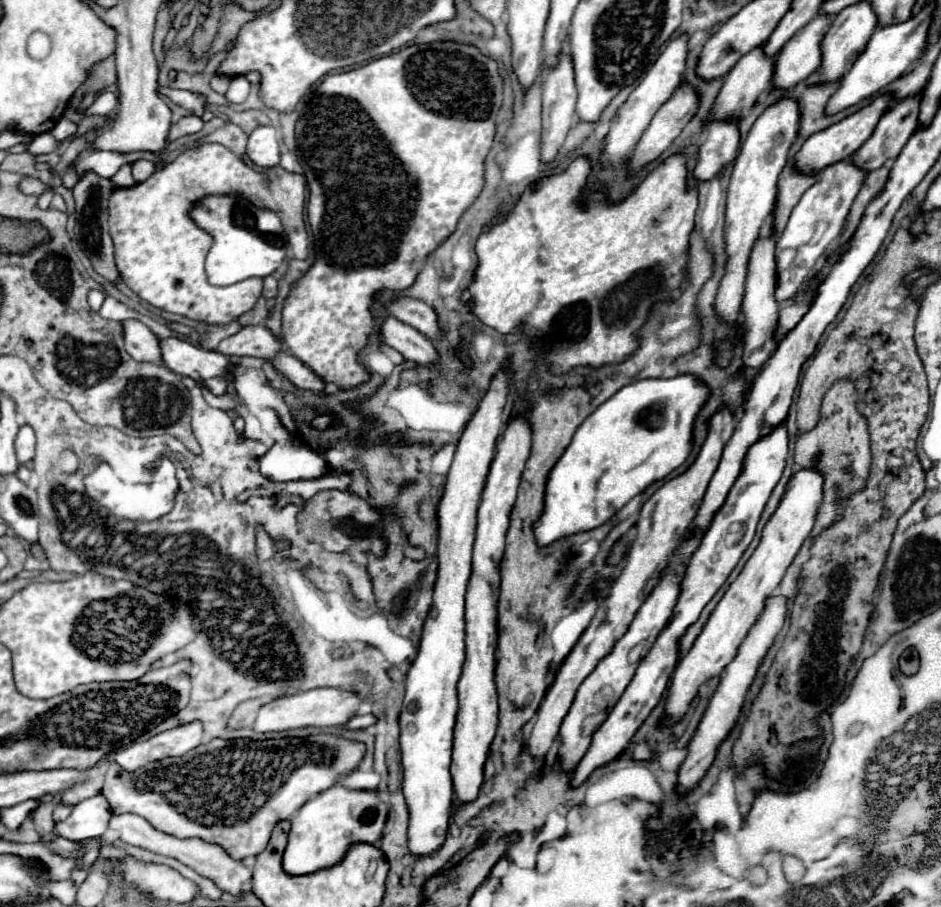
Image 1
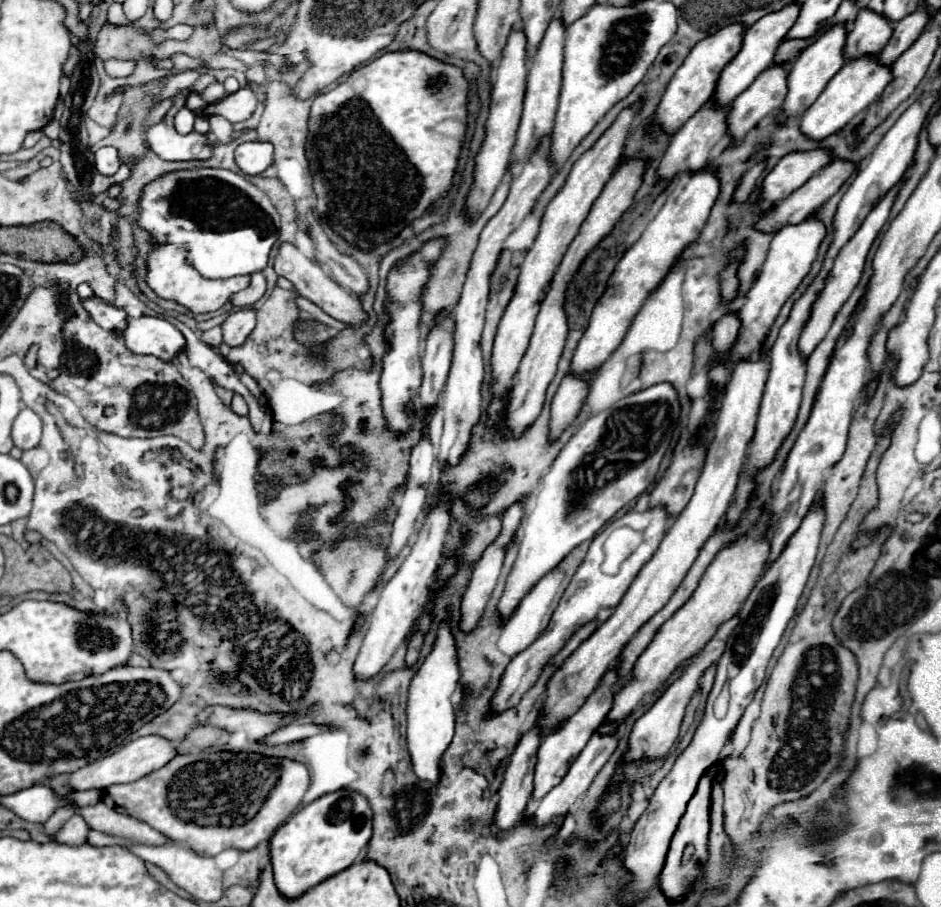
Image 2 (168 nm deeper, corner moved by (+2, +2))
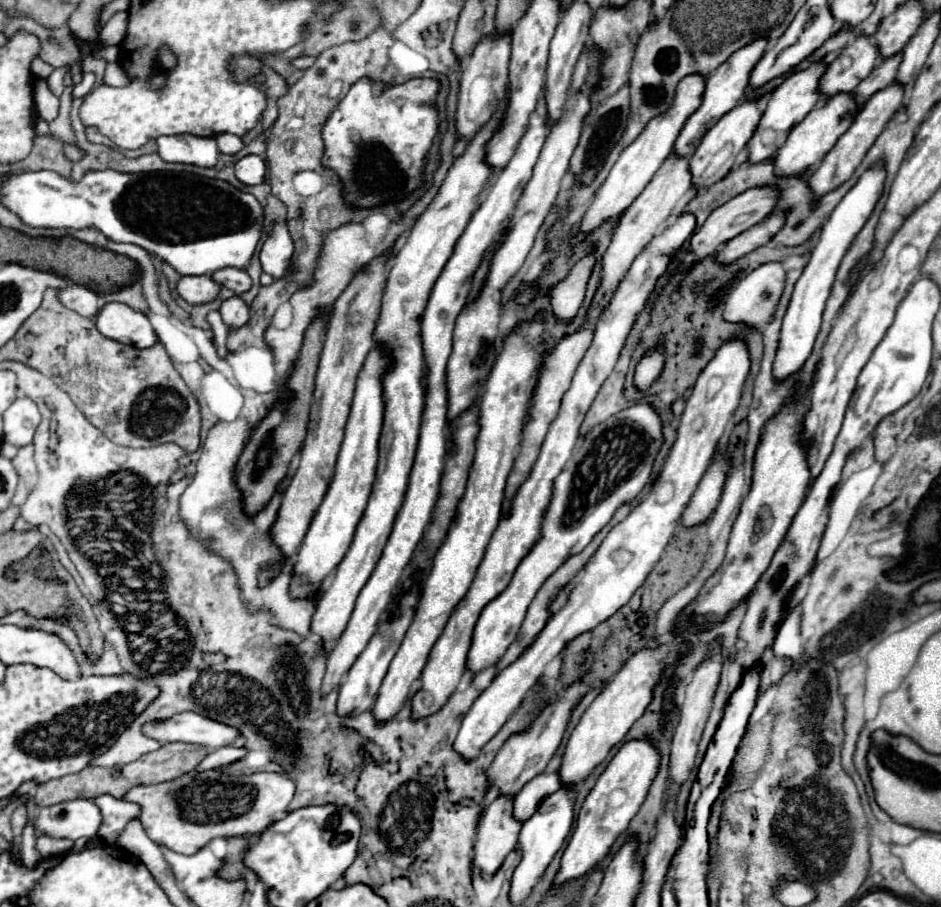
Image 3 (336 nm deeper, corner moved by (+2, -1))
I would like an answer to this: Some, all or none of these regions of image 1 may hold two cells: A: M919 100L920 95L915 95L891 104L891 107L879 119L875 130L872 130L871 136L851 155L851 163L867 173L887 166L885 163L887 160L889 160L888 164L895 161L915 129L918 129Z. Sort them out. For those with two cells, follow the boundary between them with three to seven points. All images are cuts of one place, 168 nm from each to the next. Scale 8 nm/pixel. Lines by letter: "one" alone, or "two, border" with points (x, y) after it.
A: one

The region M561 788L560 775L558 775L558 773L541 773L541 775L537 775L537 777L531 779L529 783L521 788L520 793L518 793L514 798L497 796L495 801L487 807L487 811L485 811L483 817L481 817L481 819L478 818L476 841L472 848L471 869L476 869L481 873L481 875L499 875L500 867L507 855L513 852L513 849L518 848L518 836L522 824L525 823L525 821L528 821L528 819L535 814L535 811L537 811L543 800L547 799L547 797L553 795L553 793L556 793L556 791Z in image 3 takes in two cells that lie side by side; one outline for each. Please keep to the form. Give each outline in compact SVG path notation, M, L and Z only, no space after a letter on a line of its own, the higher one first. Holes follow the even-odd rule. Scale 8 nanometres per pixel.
M556 772L541 773L531 779L513 798L513 817L521 824L535 814L539 805L547 797L561 789L560 775Z
M498 797L487 807L483 817L478 818L476 841L472 848L471 869L476 869L481 875L499 875L500 867L507 855L518 848L518 836L521 822L513 817L513 798Z

